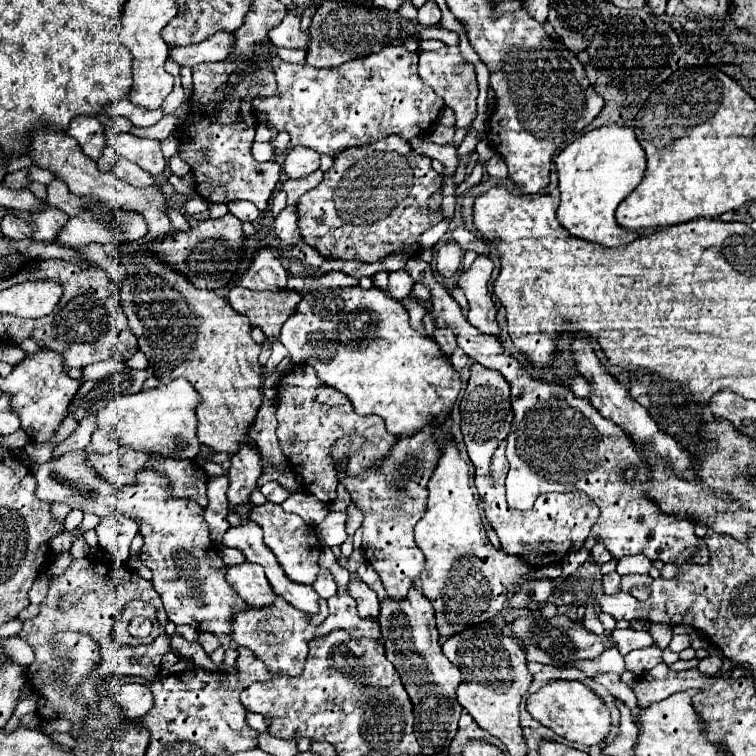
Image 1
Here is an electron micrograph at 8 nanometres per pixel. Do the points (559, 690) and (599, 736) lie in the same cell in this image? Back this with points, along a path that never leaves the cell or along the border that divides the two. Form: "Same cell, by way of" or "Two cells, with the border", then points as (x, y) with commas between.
Same cell, by way of (589, 710)

